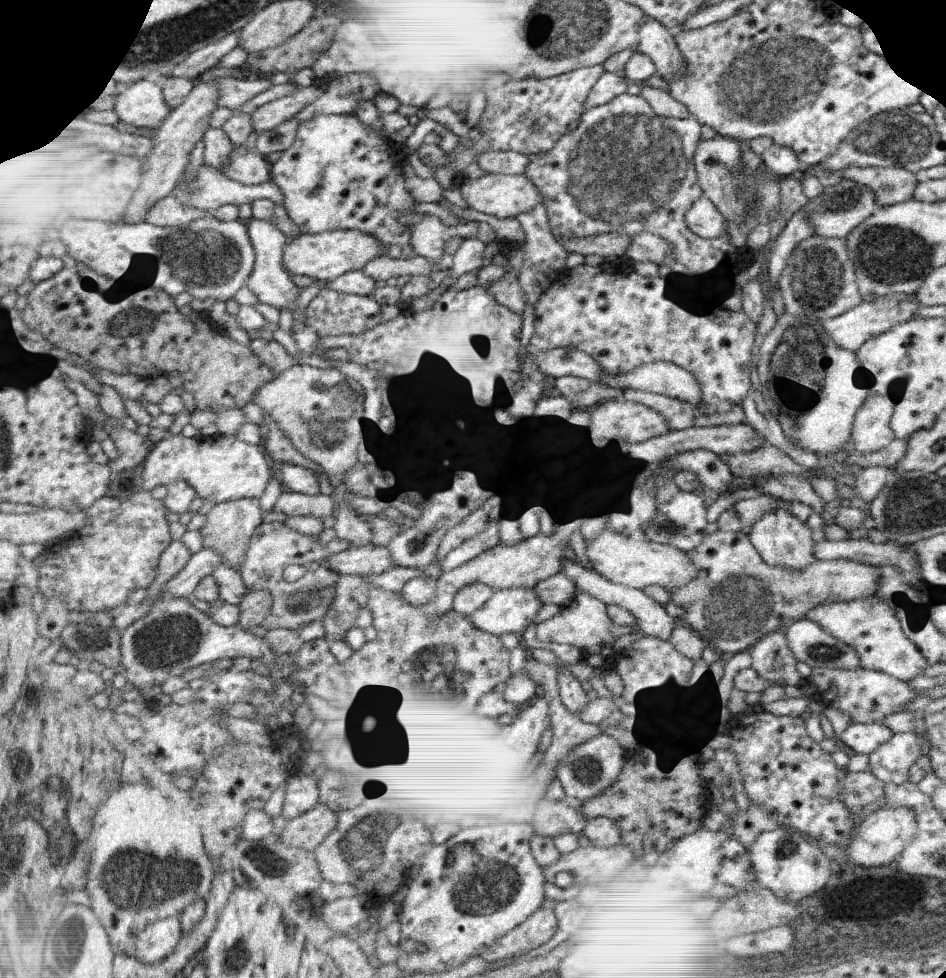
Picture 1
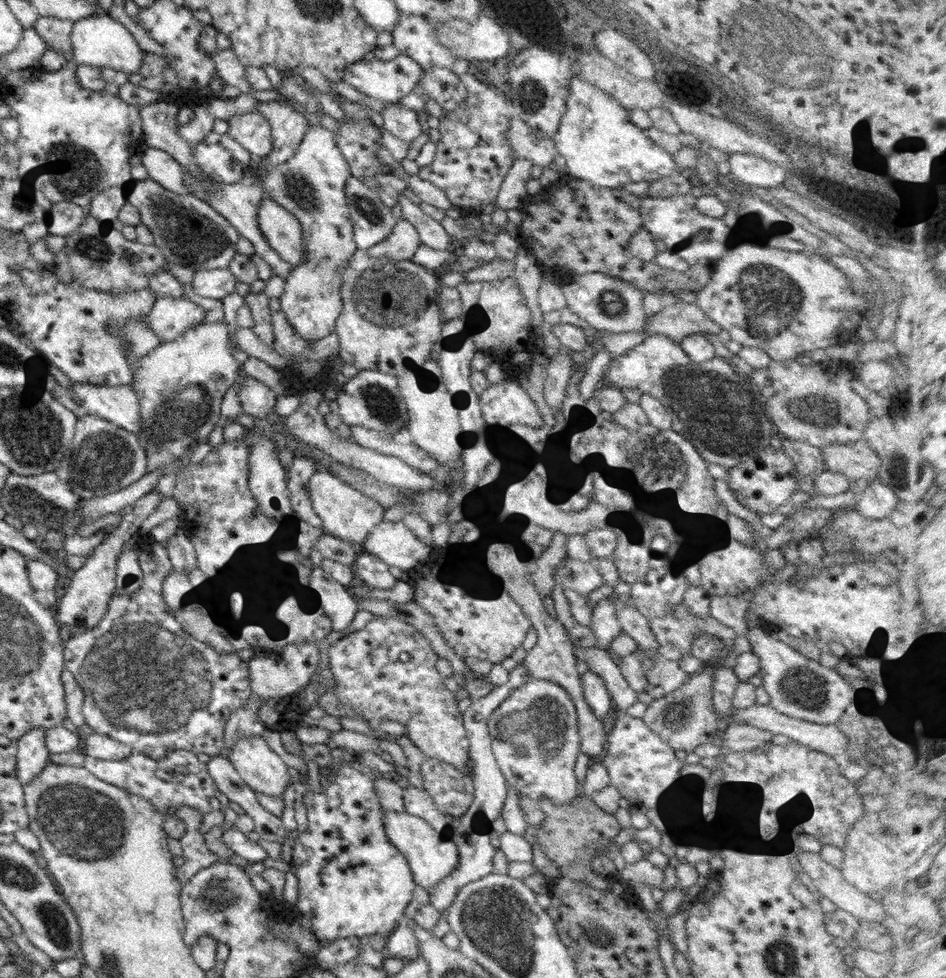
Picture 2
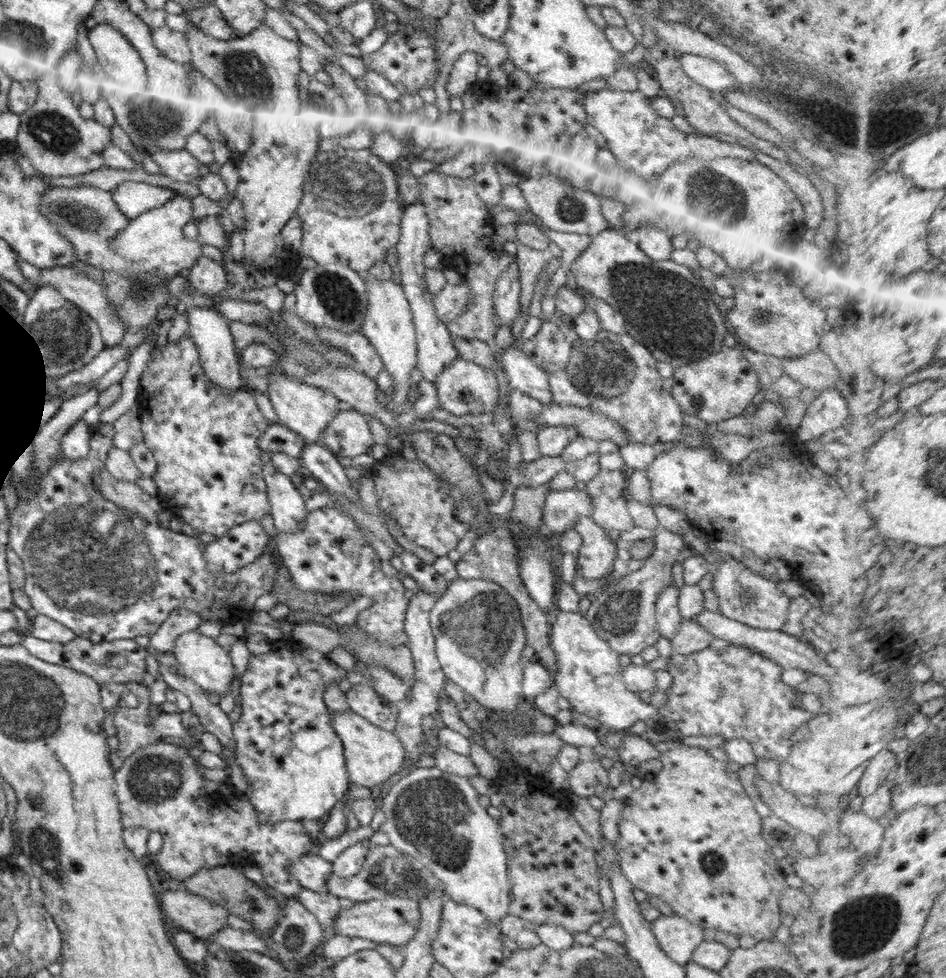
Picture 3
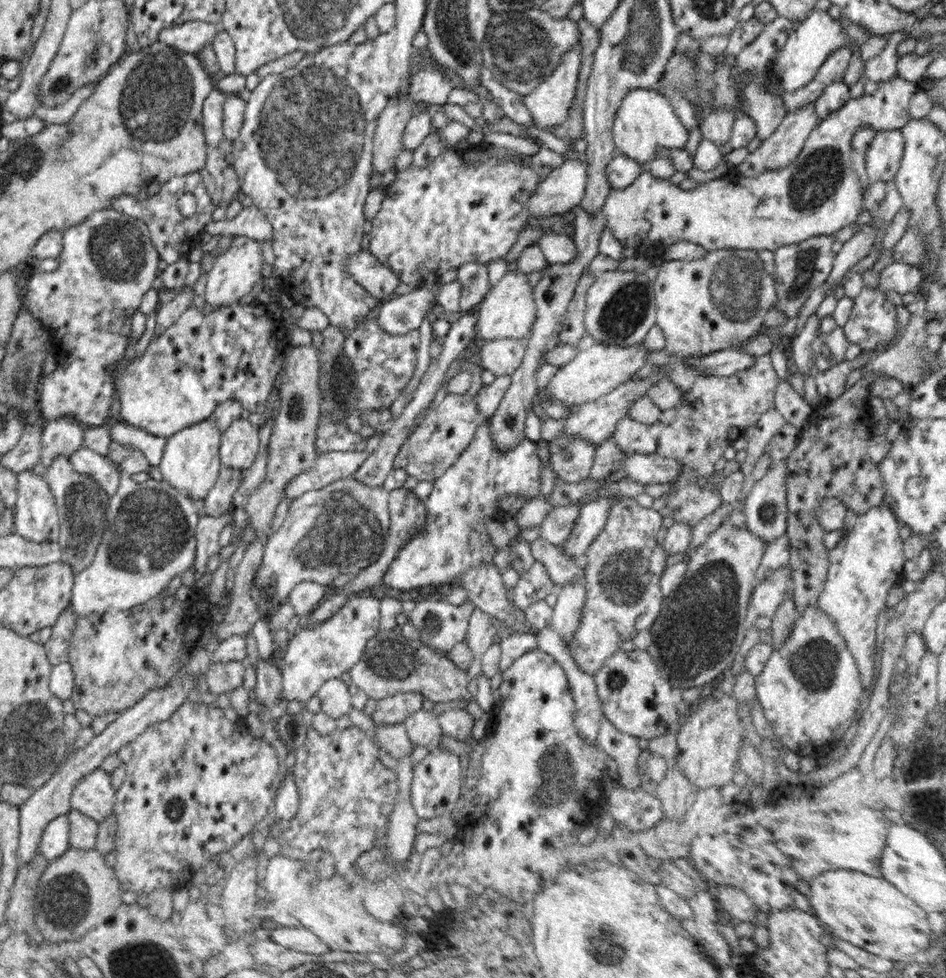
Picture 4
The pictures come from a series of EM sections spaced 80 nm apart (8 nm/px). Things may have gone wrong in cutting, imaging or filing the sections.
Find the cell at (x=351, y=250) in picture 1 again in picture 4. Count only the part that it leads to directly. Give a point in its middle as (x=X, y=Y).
(x=190, y=463)

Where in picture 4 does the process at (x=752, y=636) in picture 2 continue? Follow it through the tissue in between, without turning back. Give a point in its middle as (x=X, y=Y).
(x=436, y=784)

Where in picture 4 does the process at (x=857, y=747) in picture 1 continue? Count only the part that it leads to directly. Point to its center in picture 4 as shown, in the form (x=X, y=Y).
(x=900, y=278)

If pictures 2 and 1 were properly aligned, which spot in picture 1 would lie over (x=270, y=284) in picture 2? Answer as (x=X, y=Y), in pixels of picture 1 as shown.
(x=826, y=530)

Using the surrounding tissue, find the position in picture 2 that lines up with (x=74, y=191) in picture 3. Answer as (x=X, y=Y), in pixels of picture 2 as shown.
(x=119, y=310)

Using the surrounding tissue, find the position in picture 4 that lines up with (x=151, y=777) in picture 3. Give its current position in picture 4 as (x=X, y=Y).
(x=116, y=244)

